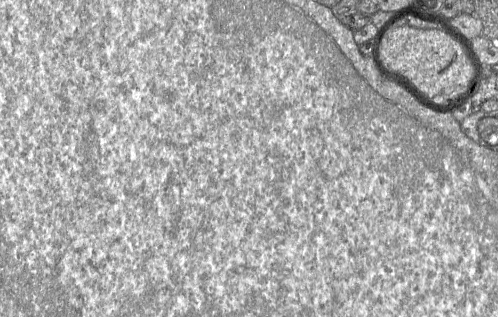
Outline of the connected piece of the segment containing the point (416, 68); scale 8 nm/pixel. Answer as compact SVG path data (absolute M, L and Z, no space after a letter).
M394 26L381 41L379 57L386 67L407 77L435 102L464 93L478 72L468 46L458 36L441 29Z

